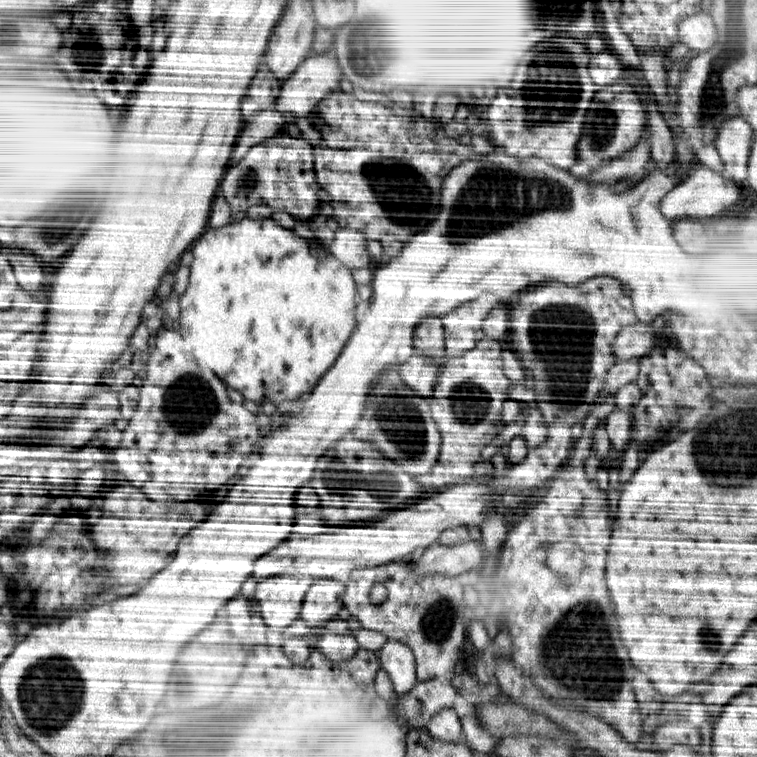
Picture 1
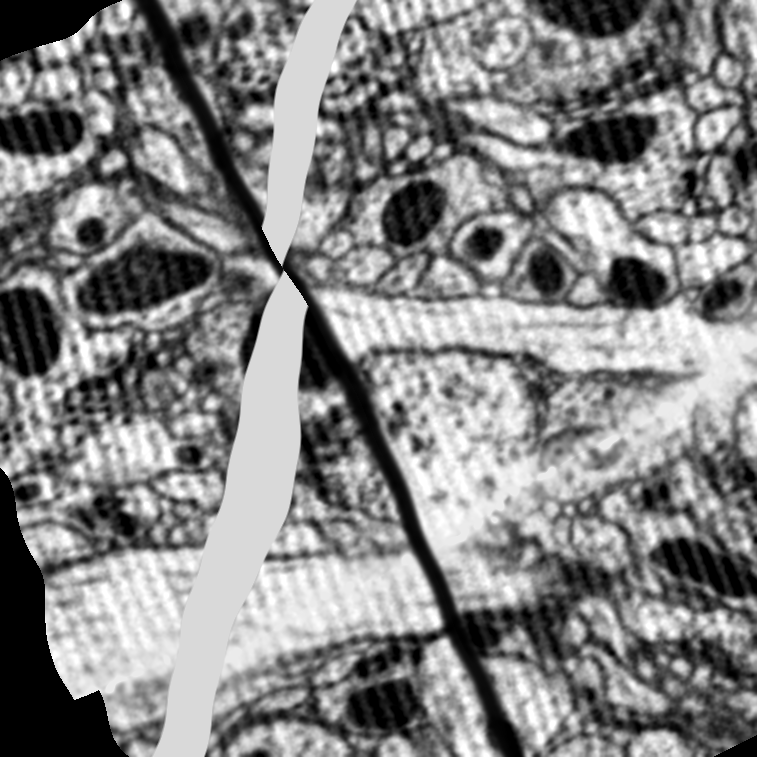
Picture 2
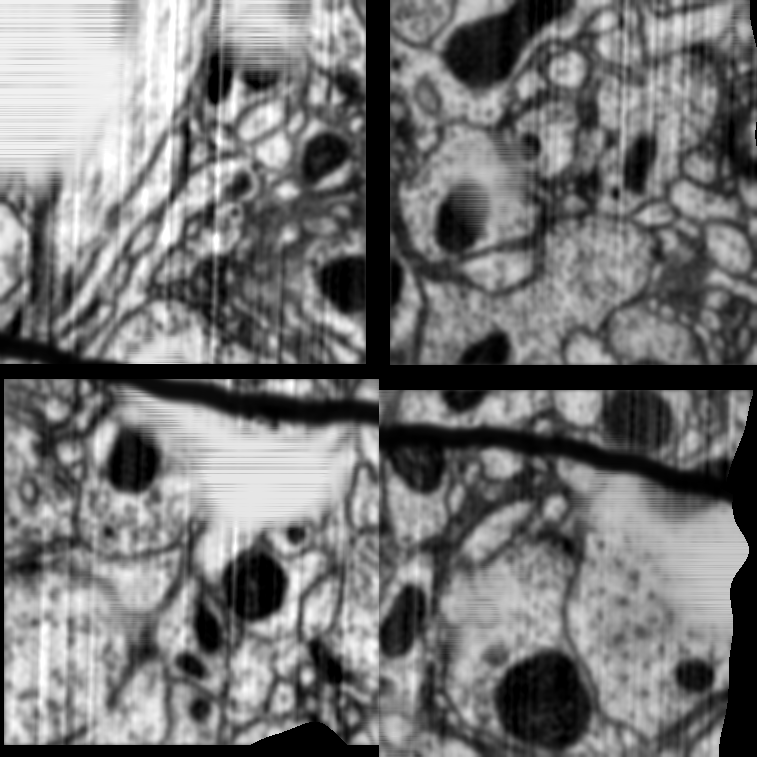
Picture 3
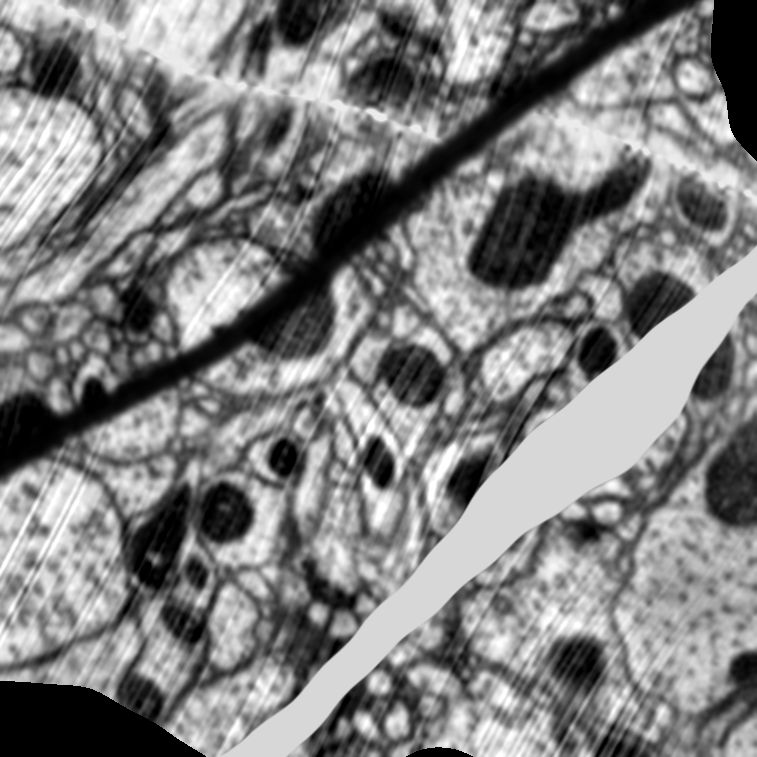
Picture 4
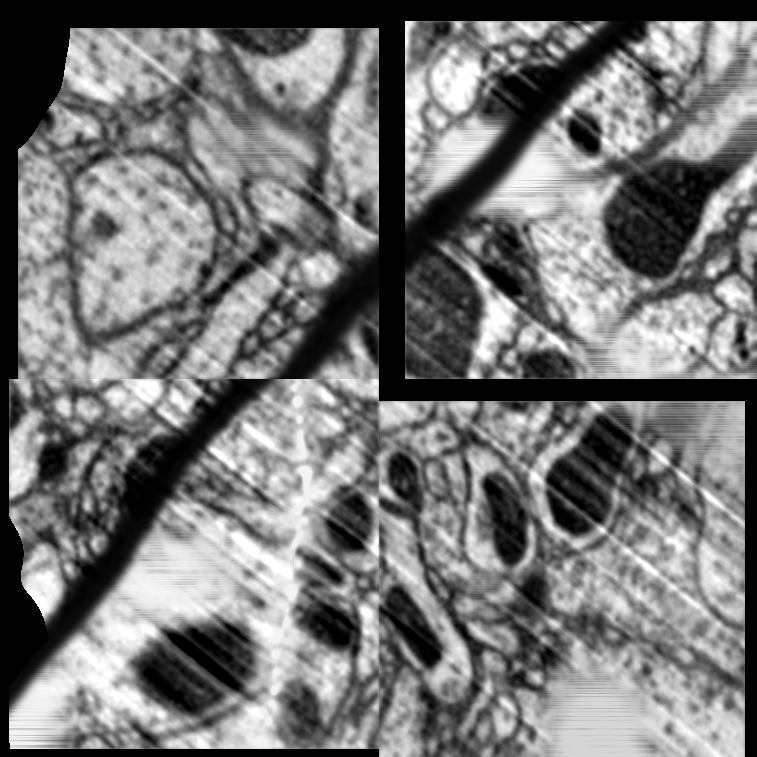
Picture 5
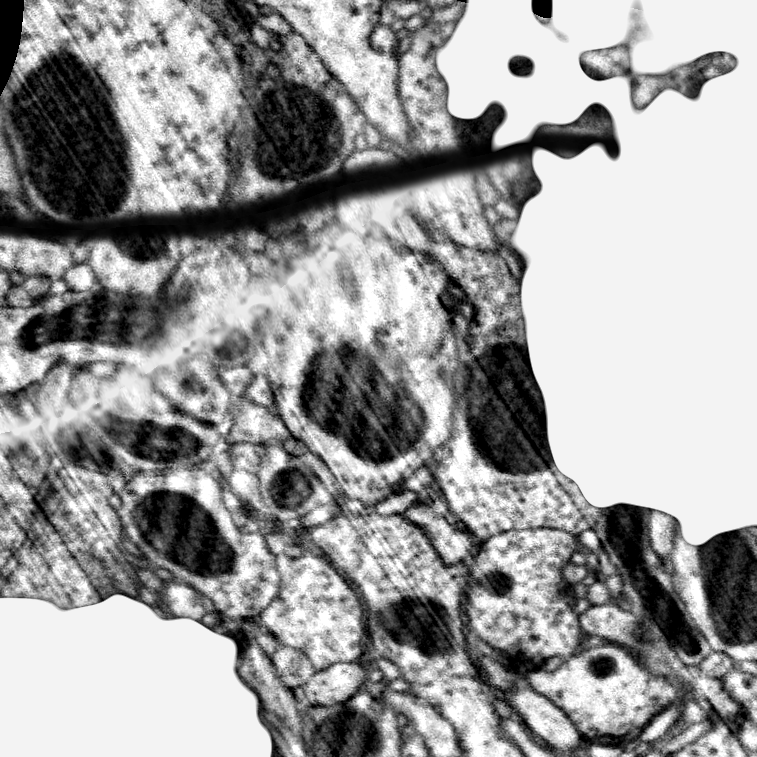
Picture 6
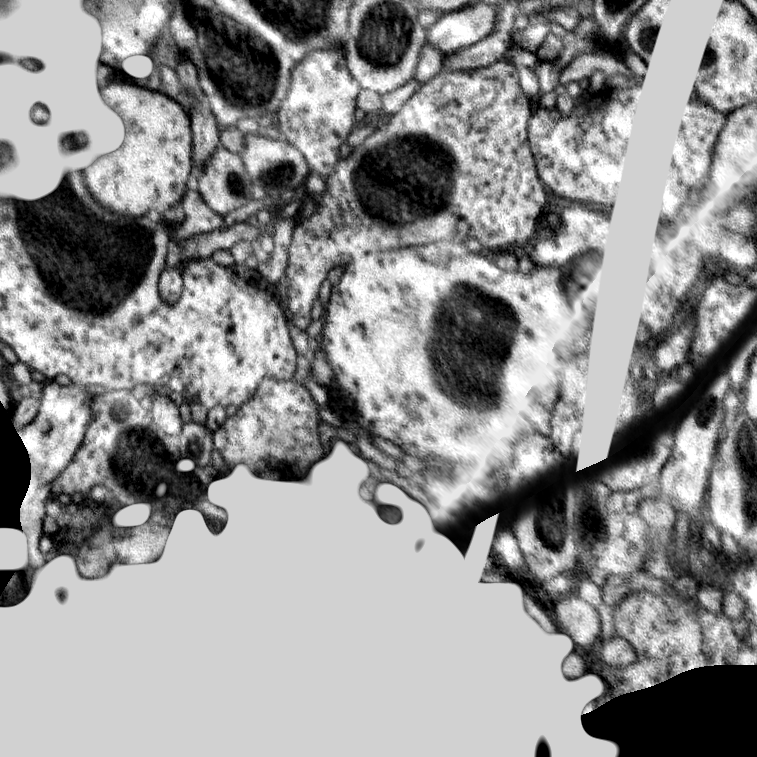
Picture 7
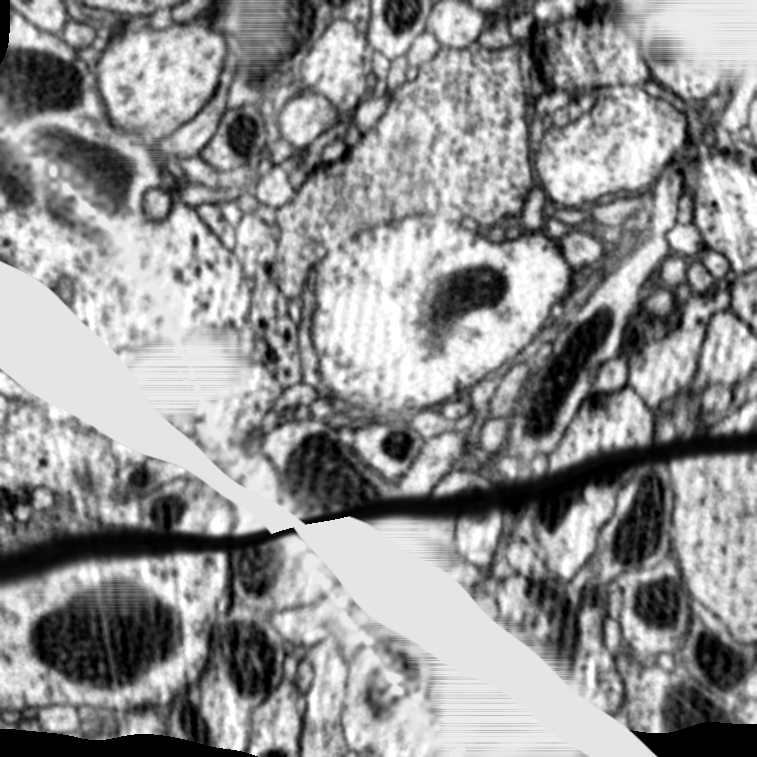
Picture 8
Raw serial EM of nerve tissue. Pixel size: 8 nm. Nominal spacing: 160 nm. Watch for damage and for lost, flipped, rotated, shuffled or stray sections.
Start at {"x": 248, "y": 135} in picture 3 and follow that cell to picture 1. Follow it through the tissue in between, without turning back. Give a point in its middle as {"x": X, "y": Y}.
{"x": 319, "y": 76}

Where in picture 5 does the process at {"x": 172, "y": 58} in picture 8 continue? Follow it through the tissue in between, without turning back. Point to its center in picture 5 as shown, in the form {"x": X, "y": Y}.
{"x": 145, "y": 226}

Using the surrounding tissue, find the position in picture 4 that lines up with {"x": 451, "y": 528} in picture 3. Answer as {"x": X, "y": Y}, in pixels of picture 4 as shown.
{"x": 450, "y": 447}

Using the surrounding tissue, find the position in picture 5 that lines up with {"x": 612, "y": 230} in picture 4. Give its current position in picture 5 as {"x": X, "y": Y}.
{"x": 727, "y": 206}

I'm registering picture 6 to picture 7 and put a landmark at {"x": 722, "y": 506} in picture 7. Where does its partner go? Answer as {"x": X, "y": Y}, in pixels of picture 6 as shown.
{"x": 97, "y": 589}

